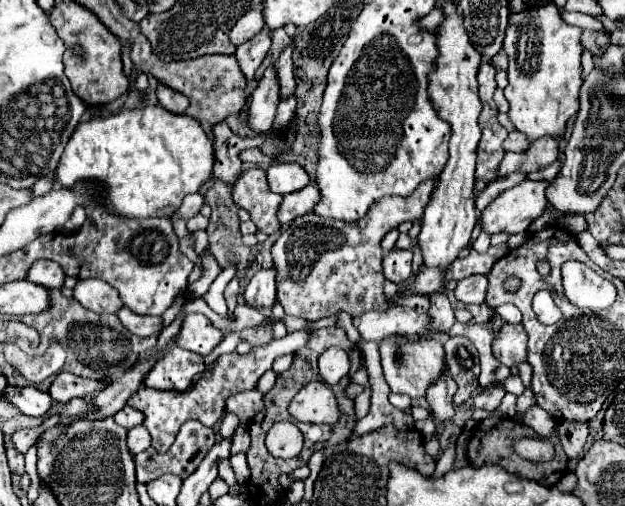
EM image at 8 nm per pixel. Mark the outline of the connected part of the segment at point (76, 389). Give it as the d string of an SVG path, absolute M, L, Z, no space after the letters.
M61 371L51 387L49 387L49 395L57 401L57 403L65 403L71 401L75 397L85 397L85 395L95 395L97 391L105 389L103 383L99 381L85 381L83 377L77 377L73 373L65 373Z

